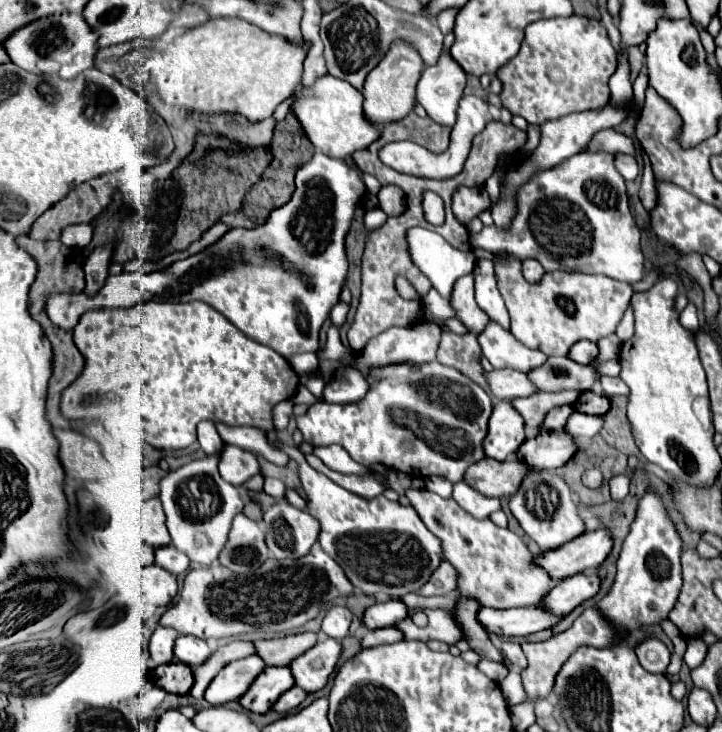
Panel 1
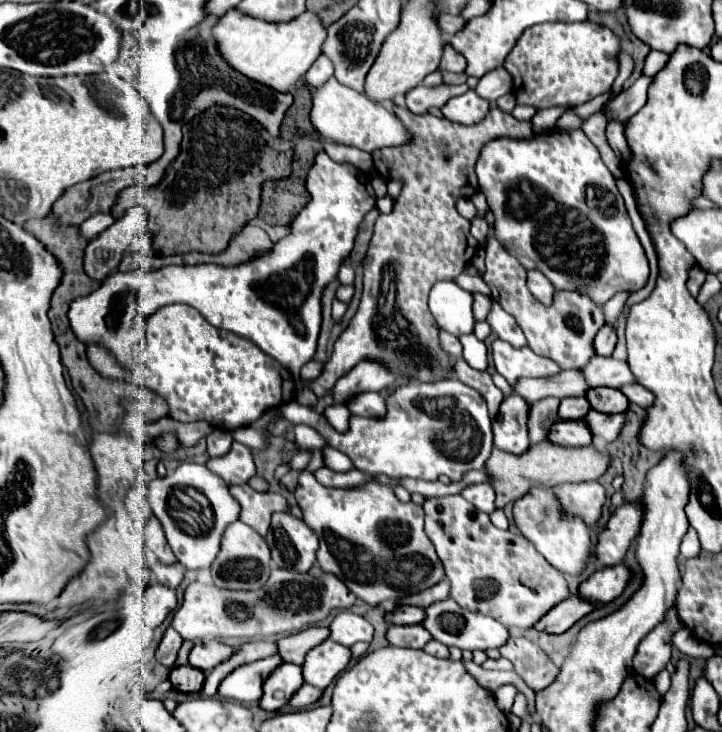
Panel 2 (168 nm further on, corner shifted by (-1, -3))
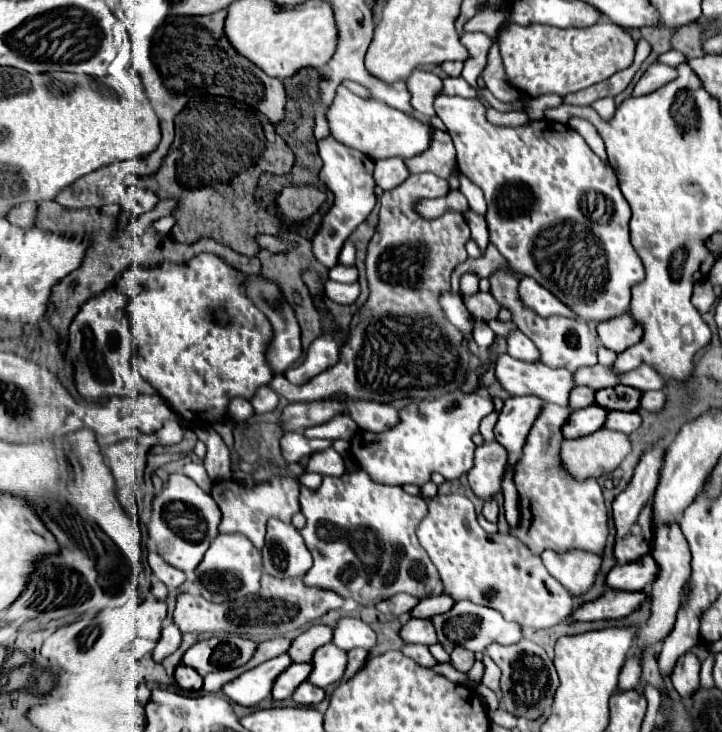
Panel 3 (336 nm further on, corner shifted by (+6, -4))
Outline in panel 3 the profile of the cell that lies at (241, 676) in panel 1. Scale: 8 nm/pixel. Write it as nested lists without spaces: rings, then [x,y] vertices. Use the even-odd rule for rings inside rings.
[[[283,653],[275,659],[269,659],[257,667],[253,667],[251,671],[245,671],[237,679],[229,681],[223,687],[223,693],[239,705],[245,705],[245,707],[257,705],[259,701],[263,701],[265,697],[271,695],[271,687],[273,687],[275,677],[281,671],[285,671],[289,665],[291,665],[291,659],[287,653]]]

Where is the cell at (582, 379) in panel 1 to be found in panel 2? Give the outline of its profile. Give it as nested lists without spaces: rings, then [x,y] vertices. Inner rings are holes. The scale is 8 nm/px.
[[[594,356],[588,366],[582,368],[588,384],[592,388],[596,386],[608,386],[608,388],[620,388],[624,384],[636,384],[636,378],[632,378],[632,372],[628,370],[626,362]]]

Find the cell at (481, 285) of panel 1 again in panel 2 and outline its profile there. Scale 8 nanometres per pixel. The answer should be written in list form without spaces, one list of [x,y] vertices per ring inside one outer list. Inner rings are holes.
[[[492,302],[492,310],[488,314],[488,322],[492,326],[492,330],[500,336],[500,340],[512,344],[514,348],[522,348],[526,346],[526,338],[524,332],[520,330],[520,326],[516,324],[516,320],[502,310],[502,306],[498,306],[496,302]]]

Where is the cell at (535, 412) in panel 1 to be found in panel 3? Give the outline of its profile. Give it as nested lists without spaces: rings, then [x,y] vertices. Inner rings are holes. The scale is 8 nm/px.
[[[543,403],[541,415],[527,435],[521,463],[515,467],[521,521],[519,527],[511,531],[511,535],[517,535],[537,555],[545,549],[561,553],[569,547],[601,555],[607,539],[607,507],[601,487],[595,479],[587,479],[583,483],[569,479],[557,461],[559,443],[563,441],[561,425],[567,421],[567,417],[569,409],[555,403]]]

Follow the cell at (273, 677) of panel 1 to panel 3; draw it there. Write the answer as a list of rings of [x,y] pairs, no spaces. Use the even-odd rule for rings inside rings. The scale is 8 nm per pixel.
[[[293,663],[289,665],[273,683],[273,689],[271,689],[271,697],[275,701],[283,701],[287,697],[293,695],[295,687],[301,685],[307,677],[309,677],[309,671],[311,671],[311,663]]]

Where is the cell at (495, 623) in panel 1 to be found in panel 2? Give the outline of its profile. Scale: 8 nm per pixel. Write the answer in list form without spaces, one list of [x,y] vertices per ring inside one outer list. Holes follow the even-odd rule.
[[[570,596],[558,606],[554,606],[534,628],[548,632],[548,634],[562,634],[566,632],[572,624],[576,624],[580,618],[596,610],[598,606],[586,598],[580,596]]]

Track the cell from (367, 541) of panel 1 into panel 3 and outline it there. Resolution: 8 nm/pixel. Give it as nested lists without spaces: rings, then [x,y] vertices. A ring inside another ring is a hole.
[[[345,473],[339,477],[325,477],[321,487],[315,491],[301,487],[299,505],[307,519],[301,535],[313,555],[313,567],[303,577],[307,585],[331,589],[345,599],[355,599],[359,605],[375,605],[397,593],[417,595],[419,599],[441,595],[443,587],[437,569],[415,535],[421,519],[427,513],[427,503],[421,497],[407,495],[401,487],[375,483],[367,473]]]

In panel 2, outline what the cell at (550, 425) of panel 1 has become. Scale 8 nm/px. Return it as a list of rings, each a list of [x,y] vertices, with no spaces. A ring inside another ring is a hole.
[[[562,398],[560,402],[560,418],[582,418],[590,410],[590,402],[582,398]]]

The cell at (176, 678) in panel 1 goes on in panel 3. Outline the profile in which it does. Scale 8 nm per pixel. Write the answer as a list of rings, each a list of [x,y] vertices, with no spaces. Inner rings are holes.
[[[179,665],[177,669],[175,669],[175,681],[177,681],[177,685],[181,687],[181,689],[185,689],[185,691],[191,691],[191,689],[201,689],[203,687],[203,679],[201,679],[201,675],[197,673],[197,671],[193,671],[191,667],[185,667],[185,665]]]

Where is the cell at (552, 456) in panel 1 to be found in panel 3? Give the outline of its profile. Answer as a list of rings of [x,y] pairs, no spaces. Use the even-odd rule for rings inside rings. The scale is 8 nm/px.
[[[591,405],[581,411],[573,411],[567,419],[567,423],[561,427],[561,433],[565,439],[579,439],[589,433],[595,433],[597,429],[603,427],[607,411],[603,407]]]

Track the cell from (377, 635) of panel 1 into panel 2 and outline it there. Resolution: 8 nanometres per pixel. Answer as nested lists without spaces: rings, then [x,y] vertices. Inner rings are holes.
[[[390,626],[388,630],[388,642],[392,646],[402,646],[402,648],[424,648],[426,642],[432,640],[432,634],[424,630],[424,626]]]

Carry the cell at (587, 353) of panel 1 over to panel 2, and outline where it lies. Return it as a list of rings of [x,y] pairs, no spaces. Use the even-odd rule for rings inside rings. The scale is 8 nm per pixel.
[[[606,324],[606,326],[598,332],[596,342],[594,342],[594,348],[596,348],[596,352],[598,352],[600,356],[610,356],[610,354],[614,352],[616,344],[618,344],[616,328],[612,328],[612,326],[608,326],[608,324]]]

